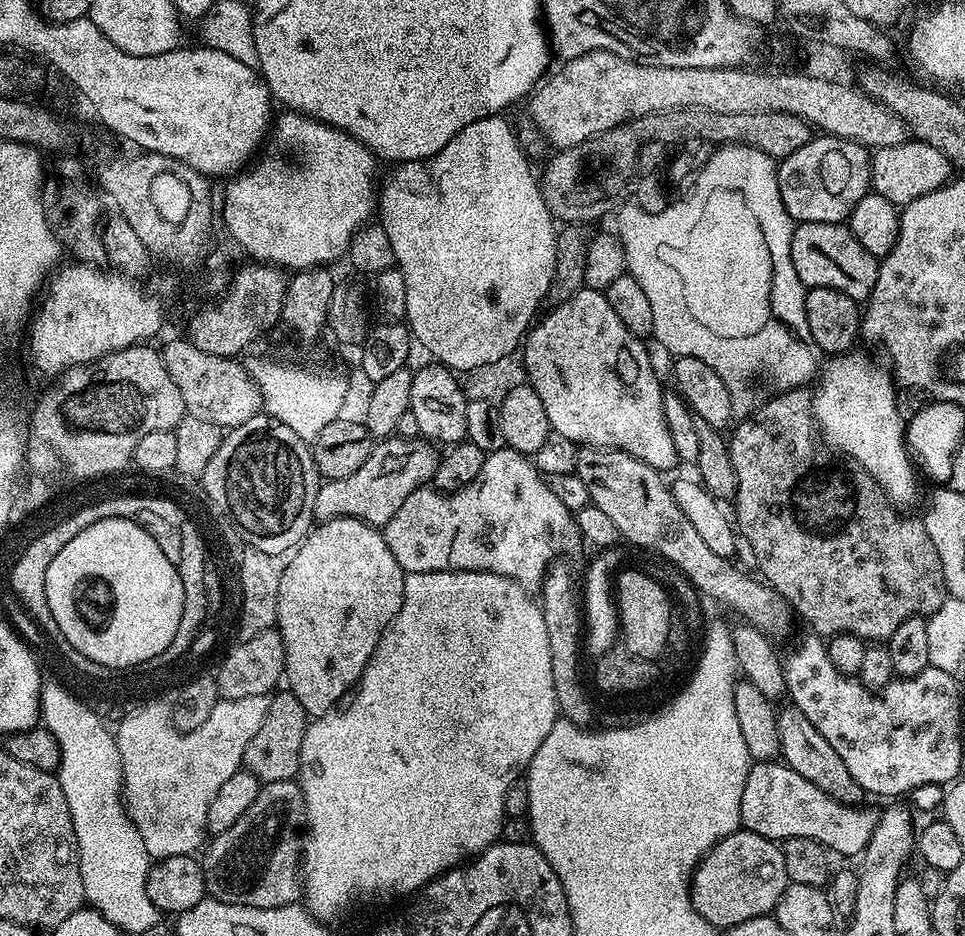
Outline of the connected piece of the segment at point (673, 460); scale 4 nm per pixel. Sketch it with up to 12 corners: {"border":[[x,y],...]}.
{"border":[[603,291],[522,341],[553,432],[678,464],[665,389]]}

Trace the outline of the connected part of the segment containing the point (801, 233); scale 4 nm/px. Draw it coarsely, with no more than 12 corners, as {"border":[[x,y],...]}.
{"border":[[844,222],[797,223],[790,258],[805,289],[864,302],[878,257]]}

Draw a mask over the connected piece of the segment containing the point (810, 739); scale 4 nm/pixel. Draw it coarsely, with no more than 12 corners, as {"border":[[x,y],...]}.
{"border":[[802,710],[777,711],[779,759],[840,803],[866,794]]}

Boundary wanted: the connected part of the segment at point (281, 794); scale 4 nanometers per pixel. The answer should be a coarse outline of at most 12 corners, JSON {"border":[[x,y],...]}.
{"border":[[296,780],[263,785],[202,855],[205,893],[297,903],[306,852]]}

